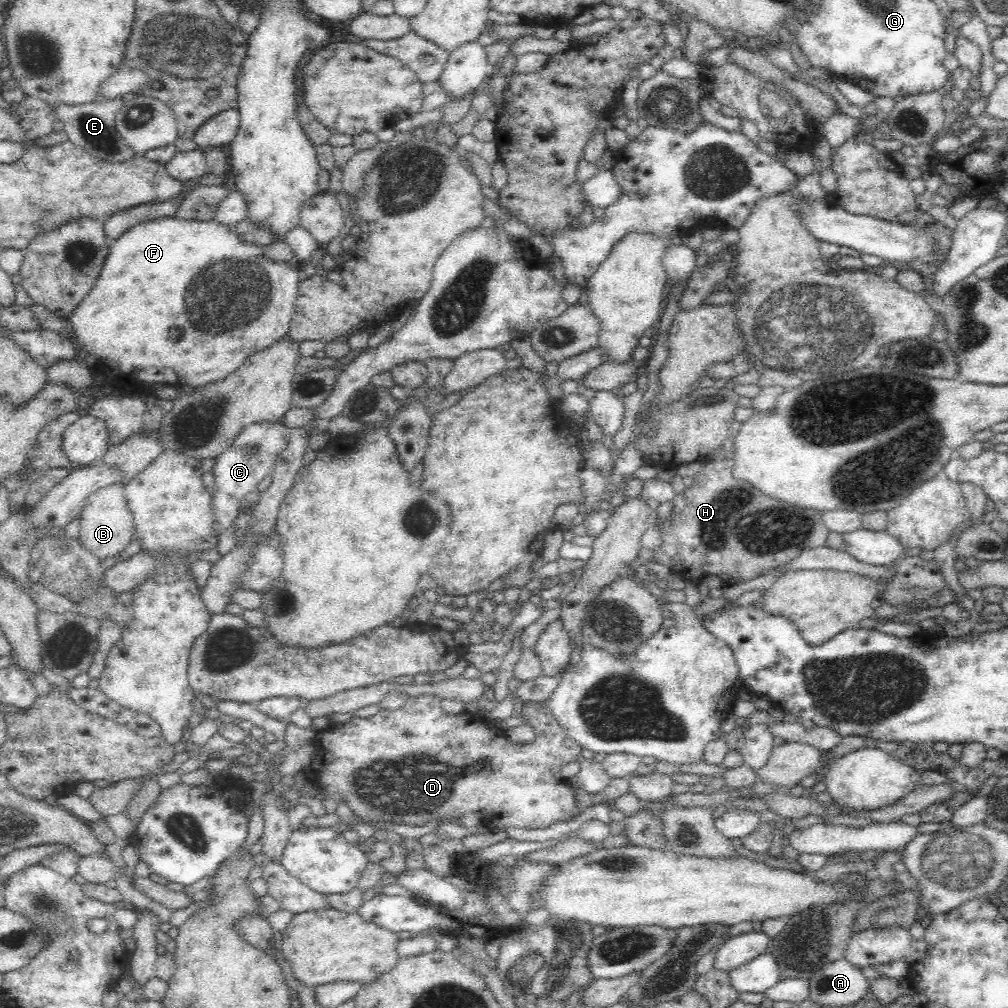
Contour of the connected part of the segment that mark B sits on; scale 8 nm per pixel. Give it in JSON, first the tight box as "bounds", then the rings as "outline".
{"bounds":[80,482,136,561],"outline":[[[116,482],[92,492],[88,495],[80,515],[80,541],[92,555],[102,561],[122,553],[135,540],[136,525],[126,502],[125,486],[126,484]]]}

